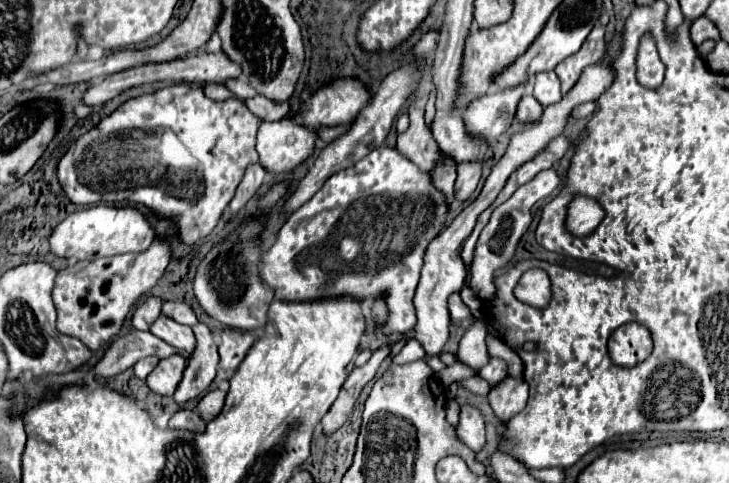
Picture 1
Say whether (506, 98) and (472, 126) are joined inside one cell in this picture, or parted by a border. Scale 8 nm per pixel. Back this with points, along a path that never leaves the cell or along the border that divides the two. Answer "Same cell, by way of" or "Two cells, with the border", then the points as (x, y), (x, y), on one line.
Same cell, by way of (490, 108)

